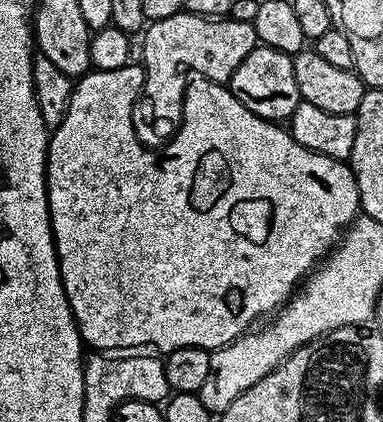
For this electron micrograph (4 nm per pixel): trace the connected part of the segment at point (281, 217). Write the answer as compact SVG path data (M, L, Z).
M128 64L121 68L113 68L113 72L105 72L104 70L92 69L83 75L74 83L71 91L71 99L69 100L69 108L65 112L65 120L61 120L59 126L54 127L50 131L49 141L47 143L47 205L51 208L51 231L55 237L55 254L59 257L59 275L63 281L63 287L67 293L67 299L71 305L71 311L75 317L75 323L79 326L79 337L92 351L95 352L131 352L136 348L150 348L155 352L170 352L177 348L185 348L186 346L196 346L197 348L205 348L212 352L228 346L231 342L235 342L238 338L242 338L256 325L262 314L271 316L280 308L287 305L291 300L292 294L296 288L310 275L311 271L318 267L319 263L331 253L333 247L342 239L345 228L350 226L356 218L360 217L359 208L359 192L357 190L357 180L353 176L350 165L347 162L338 162L329 156L321 156L317 152L313 152L309 148L305 148L301 144L297 144L297 140L293 140L293 136L286 129L283 130L282 125L276 124L274 121L257 116L253 112L249 112L249 108L245 108L245 104L241 104L241 100L237 100L230 88L222 82L214 82L208 78L196 77L193 85L188 93L183 95L183 105L181 107L181 118L183 114L183 123L179 126L179 131L175 134L175 139L168 141L165 146L167 150L167 166L159 163L159 158L154 149L148 148L139 141L137 133L137 125L131 119L131 113L135 110L135 101L140 101L141 91L143 89L143 68L139 64Z

